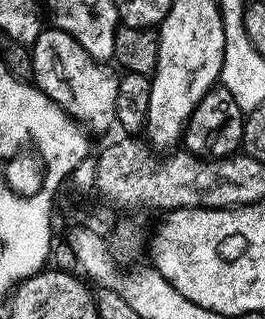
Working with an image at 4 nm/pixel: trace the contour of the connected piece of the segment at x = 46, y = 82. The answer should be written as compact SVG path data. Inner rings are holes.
M55 25L49 26L49 31L48 28L41 30L30 50L33 59L32 79L35 86L39 87L42 93L46 93L46 97L50 97L50 101L57 103L71 119L76 120L89 132L108 131L111 127L113 129L116 123L115 103L118 101L120 83L117 73L112 72L108 65L101 65L92 59L90 53L86 53L86 49L82 49L82 45L78 45L78 41L70 37L70 33L58 30Z

